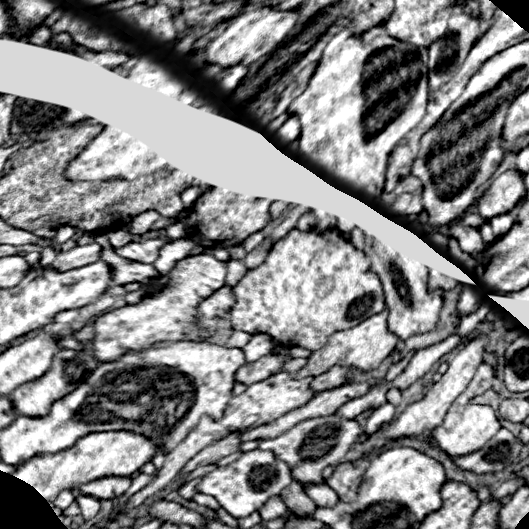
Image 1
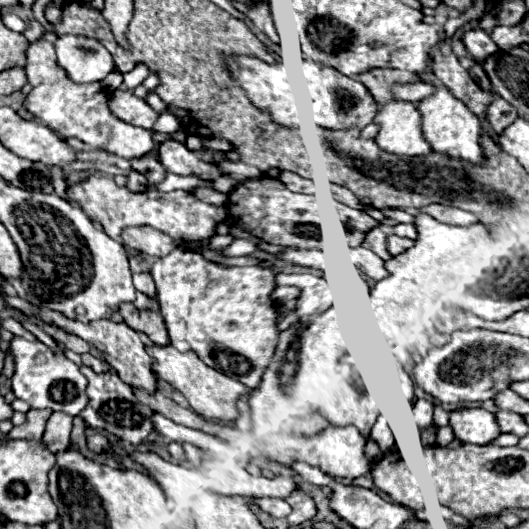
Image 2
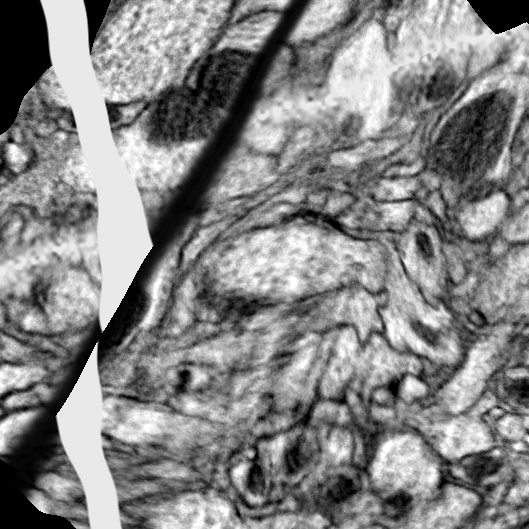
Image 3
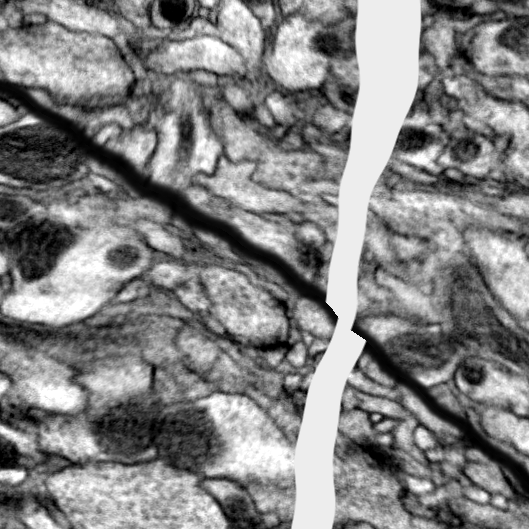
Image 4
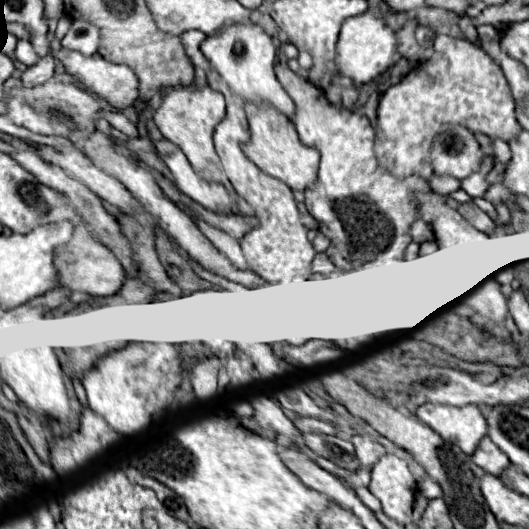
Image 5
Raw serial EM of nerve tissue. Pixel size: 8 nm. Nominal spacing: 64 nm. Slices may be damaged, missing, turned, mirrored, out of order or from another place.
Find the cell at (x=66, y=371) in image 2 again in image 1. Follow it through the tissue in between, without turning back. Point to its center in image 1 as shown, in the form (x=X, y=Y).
(x=240, y=487)

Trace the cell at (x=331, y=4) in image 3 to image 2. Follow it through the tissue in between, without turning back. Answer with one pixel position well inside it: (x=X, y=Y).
(x=448, y=124)

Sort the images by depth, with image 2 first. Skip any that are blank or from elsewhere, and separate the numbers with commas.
2, 1, 4, 3, 5

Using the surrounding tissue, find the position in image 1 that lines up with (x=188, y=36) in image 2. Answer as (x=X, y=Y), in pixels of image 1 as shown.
(x=51, y=185)

